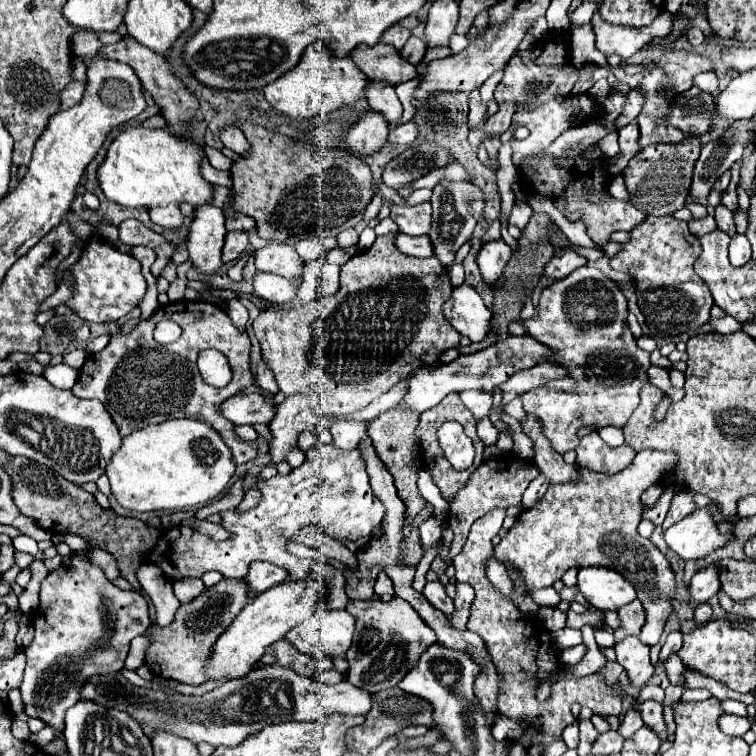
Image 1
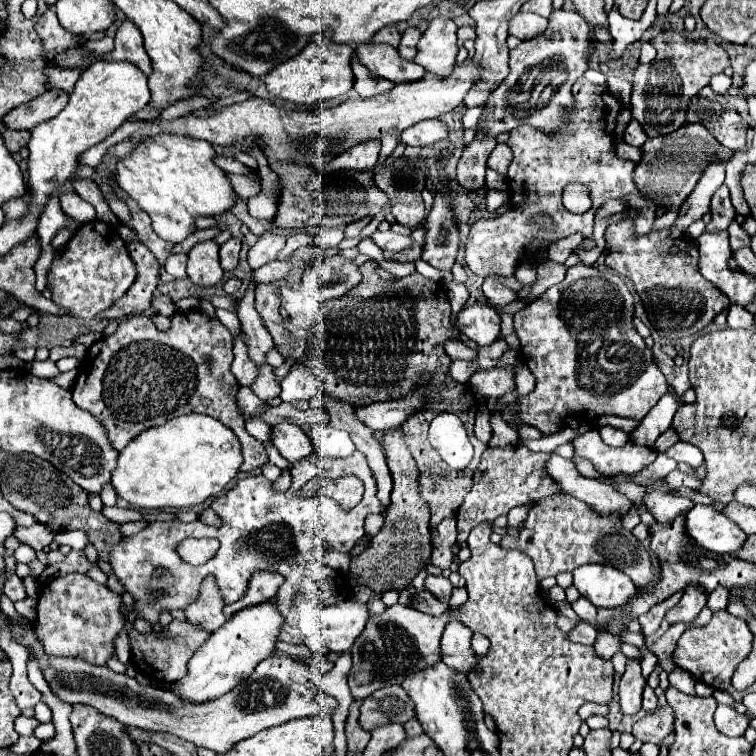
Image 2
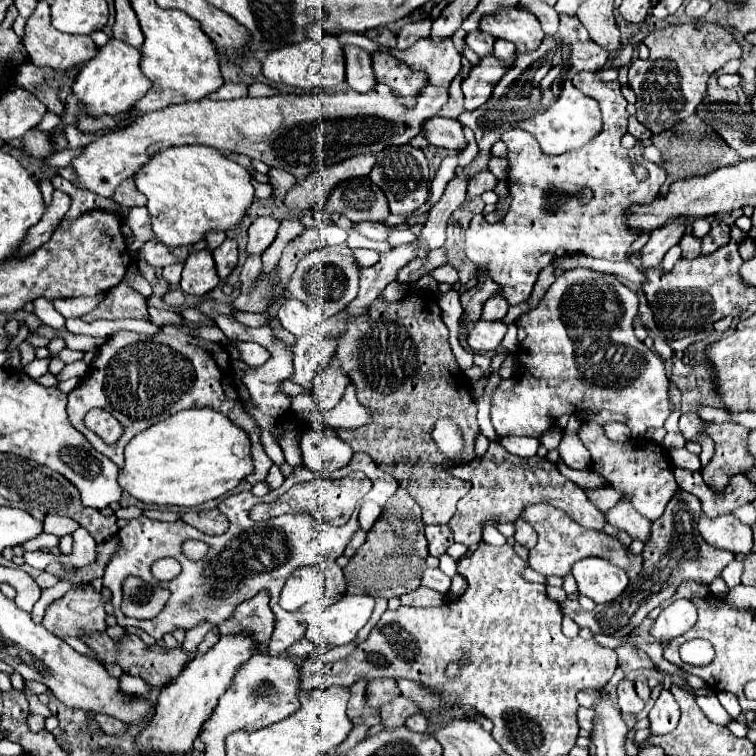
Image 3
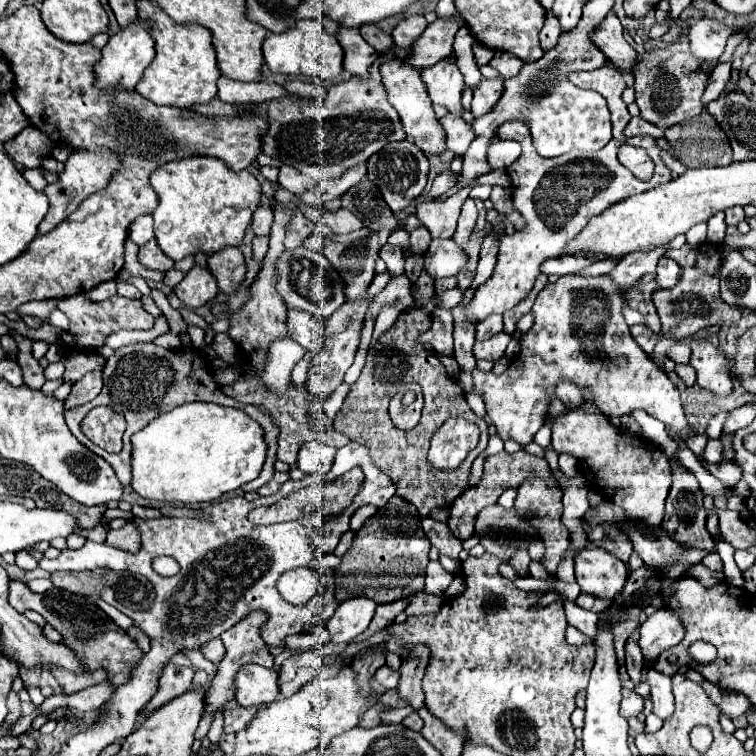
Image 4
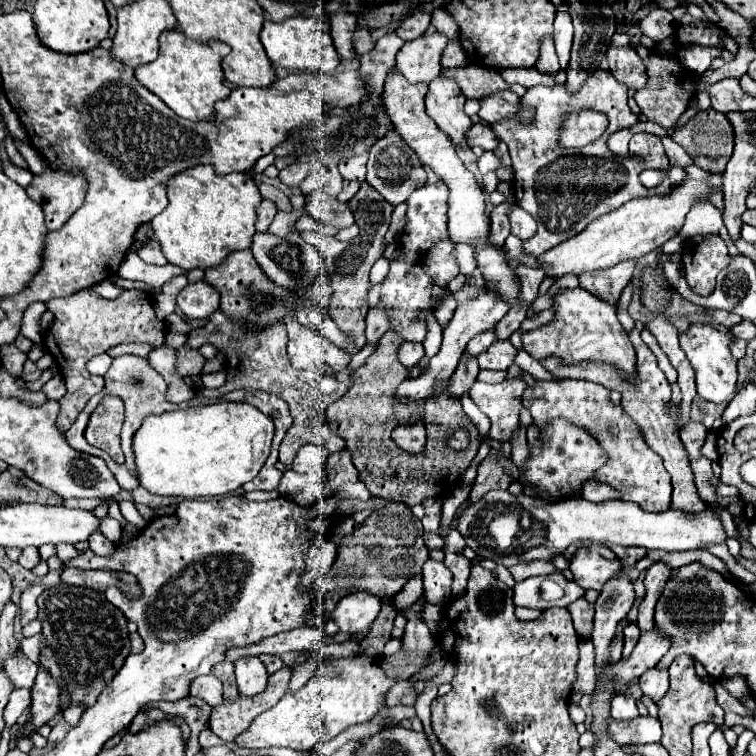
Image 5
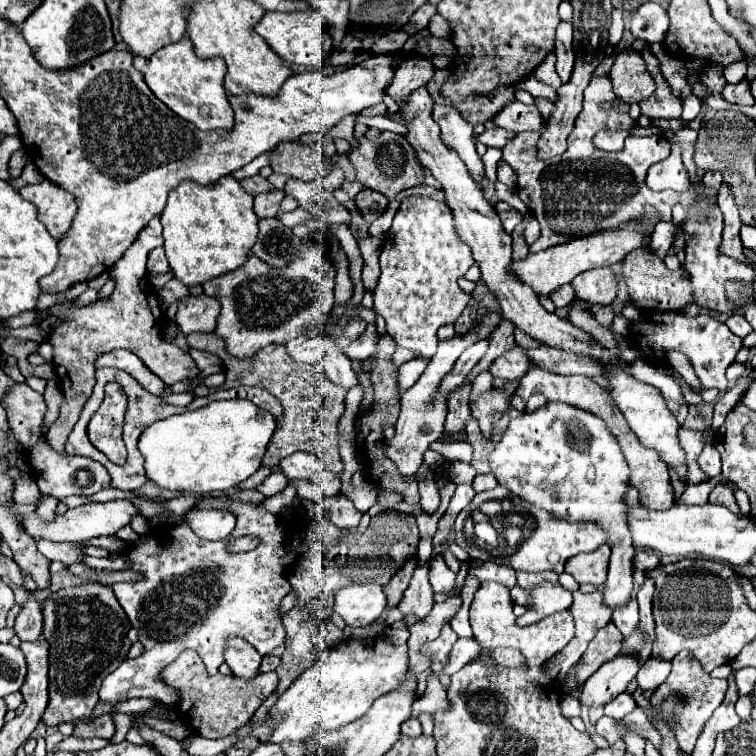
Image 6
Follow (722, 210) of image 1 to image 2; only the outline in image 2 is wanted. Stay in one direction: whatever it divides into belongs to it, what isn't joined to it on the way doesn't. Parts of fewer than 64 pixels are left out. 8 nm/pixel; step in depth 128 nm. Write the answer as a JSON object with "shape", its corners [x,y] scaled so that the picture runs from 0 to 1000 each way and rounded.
{"shape":[[[974,291],[966,294],[963,310],[966,310],[966,325],[968,325],[968,331],[976,331],[976,328],[992,323],[992,312],[981,304],[981,299],[979,299]]]}

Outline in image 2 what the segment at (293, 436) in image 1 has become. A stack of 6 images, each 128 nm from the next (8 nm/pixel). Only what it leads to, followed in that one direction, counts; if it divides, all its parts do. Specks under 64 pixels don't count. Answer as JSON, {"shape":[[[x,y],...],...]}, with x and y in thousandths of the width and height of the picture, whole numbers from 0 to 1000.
{"shape":[[[389,484],[386,492],[370,505],[373,519],[370,526],[373,532],[397,532],[397,529],[413,529],[415,524],[423,521],[423,503],[418,495],[405,489],[402,484]]]}

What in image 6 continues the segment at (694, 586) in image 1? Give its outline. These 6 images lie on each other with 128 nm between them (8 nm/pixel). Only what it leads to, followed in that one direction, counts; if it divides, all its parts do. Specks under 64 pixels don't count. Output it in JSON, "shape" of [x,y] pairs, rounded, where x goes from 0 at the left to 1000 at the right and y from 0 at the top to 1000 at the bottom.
{"shape":[[[836,862],[817,865],[815,870],[796,878],[775,902],[767,918],[767,929],[775,934],[804,931],[812,921],[828,913],[833,899],[841,897],[847,886],[847,873]]]}

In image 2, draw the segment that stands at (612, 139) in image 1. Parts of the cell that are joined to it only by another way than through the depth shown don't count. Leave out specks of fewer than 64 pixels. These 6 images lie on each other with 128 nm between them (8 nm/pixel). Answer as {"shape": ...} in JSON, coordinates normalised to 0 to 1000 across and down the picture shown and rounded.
{"shape":[[[820,185],[820,206],[821,209],[845,214],[849,210],[849,196],[833,193]]]}

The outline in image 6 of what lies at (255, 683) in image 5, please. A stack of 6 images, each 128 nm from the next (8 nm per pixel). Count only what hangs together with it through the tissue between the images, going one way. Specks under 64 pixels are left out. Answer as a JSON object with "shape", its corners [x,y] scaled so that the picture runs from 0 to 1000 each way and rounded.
{"shape":[[[317,844],[302,847],[302,860],[299,860],[296,870],[299,870],[304,886],[310,889],[310,894],[315,894],[315,897],[333,899],[344,892],[347,868]]]}

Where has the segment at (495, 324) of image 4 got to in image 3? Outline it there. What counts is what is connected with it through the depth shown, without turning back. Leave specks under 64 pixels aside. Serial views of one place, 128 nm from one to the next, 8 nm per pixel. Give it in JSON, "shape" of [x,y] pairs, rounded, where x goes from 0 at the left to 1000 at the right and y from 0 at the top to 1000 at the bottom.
{"shape":[[[653,389],[640,399],[638,418],[640,418],[640,423],[664,423],[669,418],[669,413],[672,413],[672,399],[667,397],[667,392]]]}

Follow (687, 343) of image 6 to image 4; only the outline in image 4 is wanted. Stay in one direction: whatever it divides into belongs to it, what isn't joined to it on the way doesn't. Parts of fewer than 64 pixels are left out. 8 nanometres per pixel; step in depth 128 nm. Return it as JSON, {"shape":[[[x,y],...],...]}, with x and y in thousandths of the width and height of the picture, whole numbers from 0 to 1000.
{"shape":[[[931,450],[915,452],[913,481],[921,487],[923,508],[929,513],[937,513],[952,524],[960,524],[968,519],[963,471],[952,460]]]}

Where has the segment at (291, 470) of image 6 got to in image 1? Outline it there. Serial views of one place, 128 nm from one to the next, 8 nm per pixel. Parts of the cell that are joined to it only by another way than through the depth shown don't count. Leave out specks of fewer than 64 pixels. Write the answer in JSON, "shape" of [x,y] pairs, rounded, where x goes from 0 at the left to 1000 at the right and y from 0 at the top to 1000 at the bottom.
{"shape":[[[460,556],[460,558],[442,558],[437,566],[439,587],[452,595],[474,593],[476,582],[487,577],[487,561],[484,556]]]}

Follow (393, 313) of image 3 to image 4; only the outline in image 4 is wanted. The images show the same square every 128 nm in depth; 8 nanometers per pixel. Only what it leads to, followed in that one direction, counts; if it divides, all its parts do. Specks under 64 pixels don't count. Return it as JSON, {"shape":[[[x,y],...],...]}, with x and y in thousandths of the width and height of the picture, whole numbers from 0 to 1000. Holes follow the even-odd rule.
{"shape":[[[540,407],[534,410],[519,434],[513,434],[495,458],[487,460],[484,484],[460,519],[452,542],[442,553],[442,566],[452,574],[458,574],[463,582],[484,590],[489,595],[489,603],[495,614],[511,626],[524,640],[526,656],[545,664],[556,683],[566,683],[566,677],[577,669],[593,669],[606,659],[608,648],[616,646],[624,608],[643,593],[646,585],[646,561],[627,550],[627,545],[619,540],[611,513],[601,500],[593,497],[587,481],[582,474],[563,463],[558,452],[553,452],[553,444],[566,439],[571,434],[571,418],[563,415],[556,407]],[[537,505],[553,505],[561,516],[561,542],[558,556],[545,569],[529,569],[519,561],[513,550],[513,534],[516,534],[516,513],[529,513]],[[593,553],[614,553],[627,558],[635,566],[635,590],[619,598],[619,611],[611,611],[611,616],[601,624],[585,624],[566,614],[566,593],[571,574],[587,561]]]}

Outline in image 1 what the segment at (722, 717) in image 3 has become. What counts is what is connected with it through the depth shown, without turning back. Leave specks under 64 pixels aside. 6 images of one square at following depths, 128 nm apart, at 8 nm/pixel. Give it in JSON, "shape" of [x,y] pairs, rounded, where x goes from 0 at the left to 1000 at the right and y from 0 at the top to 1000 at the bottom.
{"shape":[[[894,862],[881,870],[878,881],[881,881],[881,889],[884,889],[886,902],[889,902],[889,905],[902,905],[902,886],[905,886],[905,878],[902,878],[902,873],[897,870]]]}

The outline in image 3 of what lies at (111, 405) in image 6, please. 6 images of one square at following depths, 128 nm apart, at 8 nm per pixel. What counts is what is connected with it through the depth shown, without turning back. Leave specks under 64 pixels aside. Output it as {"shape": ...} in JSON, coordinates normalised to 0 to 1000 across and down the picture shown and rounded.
{"shape":[[[119,545],[119,548],[114,548],[111,558],[119,569],[124,569],[130,577],[135,577],[135,582],[143,587],[151,587],[161,574],[161,563],[143,545]]]}

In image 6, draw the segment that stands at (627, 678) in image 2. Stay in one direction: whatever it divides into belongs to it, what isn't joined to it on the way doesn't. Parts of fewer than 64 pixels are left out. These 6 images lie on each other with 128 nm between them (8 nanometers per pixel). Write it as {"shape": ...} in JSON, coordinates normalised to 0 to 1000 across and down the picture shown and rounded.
{"shape":[[[823,915],[823,918],[817,918],[810,929],[804,929],[799,939],[802,939],[802,947],[815,950],[815,952],[823,952],[823,950],[825,950],[828,944],[833,944],[839,937],[841,937],[839,923],[836,923],[831,915]]]}

